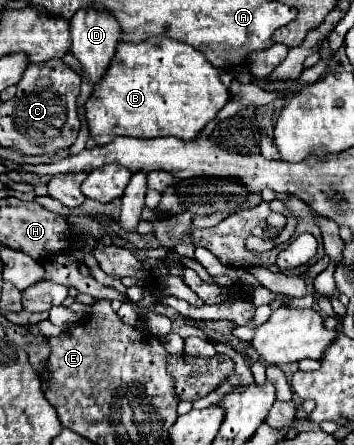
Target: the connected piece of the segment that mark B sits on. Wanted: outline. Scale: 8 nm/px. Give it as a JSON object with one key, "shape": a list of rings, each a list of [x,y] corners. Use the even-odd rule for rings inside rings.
{"shape":[[[150,38],[140,44],[120,42],[106,74],[94,84],[94,90],[86,102],[86,118],[90,136],[98,146],[104,146],[114,140],[114,136],[132,136],[132,138],[160,138],[176,136],[182,140],[194,140],[200,130],[216,118],[222,106],[230,100],[228,88],[220,82],[218,68],[214,68],[198,50],[184,42],[172,38]]]}

